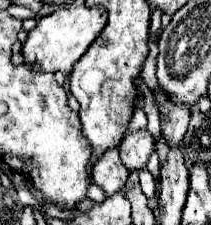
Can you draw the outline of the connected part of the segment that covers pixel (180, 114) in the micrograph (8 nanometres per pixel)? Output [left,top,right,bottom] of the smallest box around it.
[155,88,191,150]

